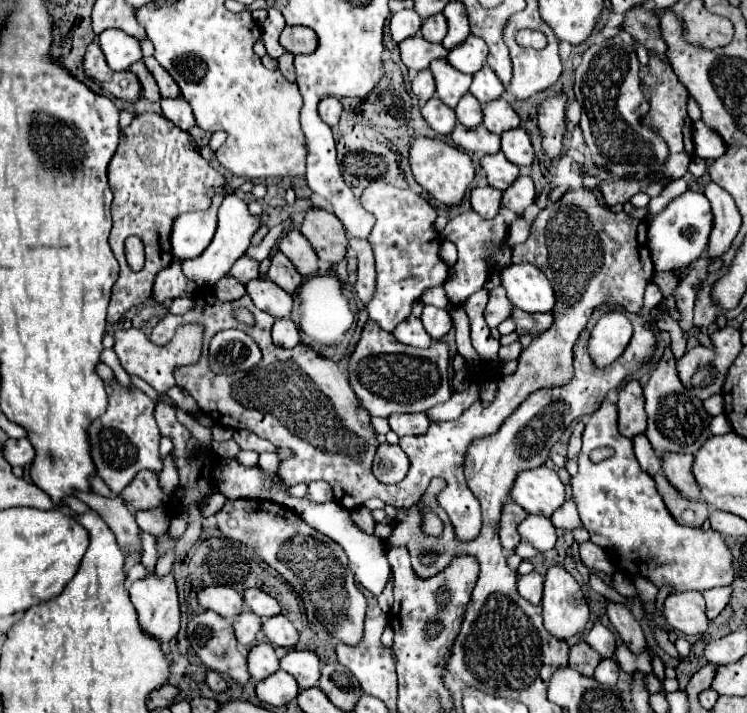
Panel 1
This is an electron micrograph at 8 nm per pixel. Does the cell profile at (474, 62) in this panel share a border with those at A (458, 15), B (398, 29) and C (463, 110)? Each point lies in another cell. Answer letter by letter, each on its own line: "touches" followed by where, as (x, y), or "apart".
A: touches (460, 43)
B: apart
C: apart

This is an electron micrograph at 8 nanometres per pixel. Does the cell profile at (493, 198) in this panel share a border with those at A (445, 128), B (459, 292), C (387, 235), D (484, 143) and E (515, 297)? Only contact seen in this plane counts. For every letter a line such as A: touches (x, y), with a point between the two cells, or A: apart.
A: apart
B: touches (482, 216)
C: apart
D: apart
E: apart

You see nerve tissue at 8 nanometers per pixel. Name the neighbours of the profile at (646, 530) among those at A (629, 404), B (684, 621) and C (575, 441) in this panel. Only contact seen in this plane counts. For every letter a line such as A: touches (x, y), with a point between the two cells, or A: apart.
A: touches (617, 425)
B: touches (688, 589)
C: touches (582, 439)

